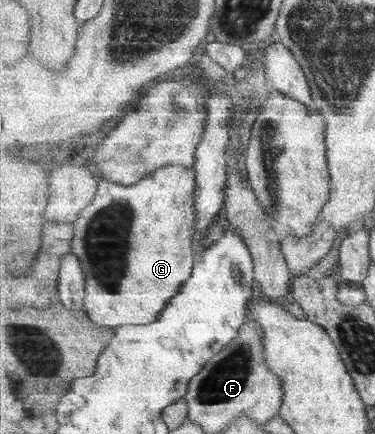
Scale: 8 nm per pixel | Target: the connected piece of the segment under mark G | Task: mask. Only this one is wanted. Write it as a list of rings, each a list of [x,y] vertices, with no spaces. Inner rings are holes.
[[[169,165],[158,168],[133,186],[99,178],[93,204],[83,210],[74,222],[75,236],[71,247],[71,253],[83,265],[86,278],[85,310],[93,322],[112,329],[130,324],[154,323],[170,300],[181,292],[186,280],[191,278],[198,258],[194,252],[198,219],[195,174],[195,168]]]

